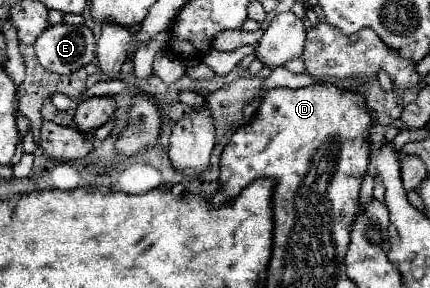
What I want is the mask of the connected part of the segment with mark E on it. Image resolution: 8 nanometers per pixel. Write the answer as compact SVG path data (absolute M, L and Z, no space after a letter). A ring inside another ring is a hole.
M51 25L37 41L39 63L53 73L75 73L95 61L95 37L87 25Z

